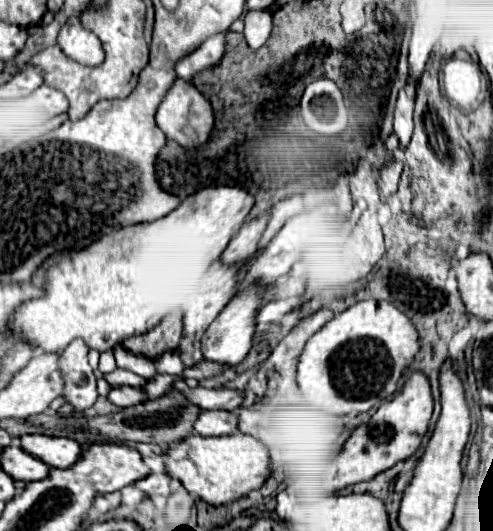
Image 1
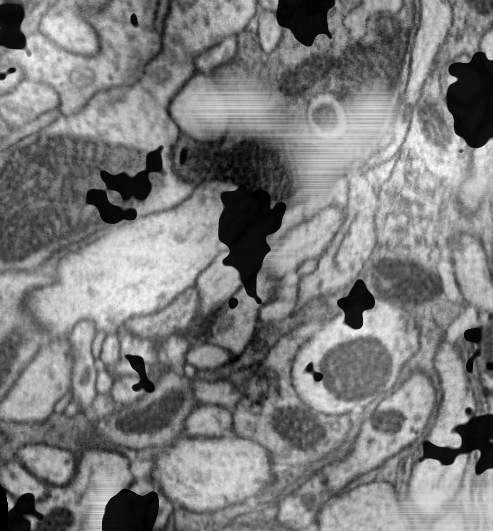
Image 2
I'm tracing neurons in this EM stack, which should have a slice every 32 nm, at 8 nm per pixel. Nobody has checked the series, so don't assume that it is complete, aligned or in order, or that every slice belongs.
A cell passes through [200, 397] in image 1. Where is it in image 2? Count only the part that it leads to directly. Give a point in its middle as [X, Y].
[223, 394]

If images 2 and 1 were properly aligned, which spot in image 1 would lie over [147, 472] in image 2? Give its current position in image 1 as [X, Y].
[165, 465]

